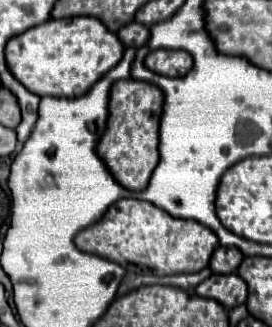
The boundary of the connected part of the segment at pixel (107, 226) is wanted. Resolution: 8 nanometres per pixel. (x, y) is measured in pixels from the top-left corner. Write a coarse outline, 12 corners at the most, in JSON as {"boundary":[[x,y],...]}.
{"boundary":[[119,199],[79,251],[157,275],[209,265],[217,235]]}

